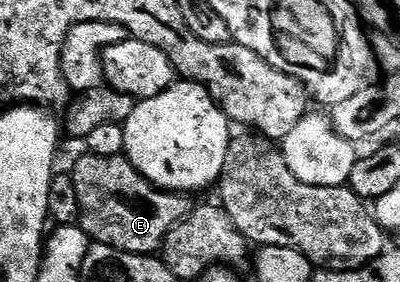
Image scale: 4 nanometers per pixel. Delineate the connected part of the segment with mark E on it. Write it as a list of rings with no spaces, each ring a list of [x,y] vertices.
[[[82,154],[74,162],[71,175],[79,193],[79,227],[93,244],[140,256],[157,254],[162,251],[170,230],[191,213],[188,195],[154,188],[124,155],[103,158]]]

